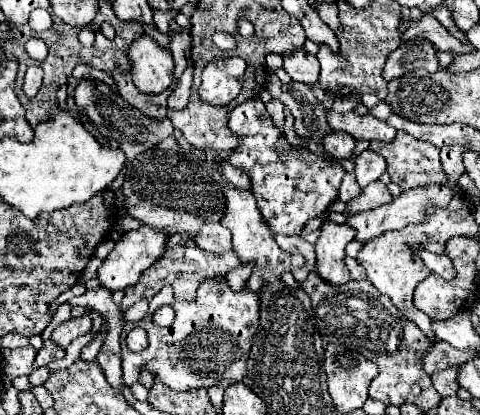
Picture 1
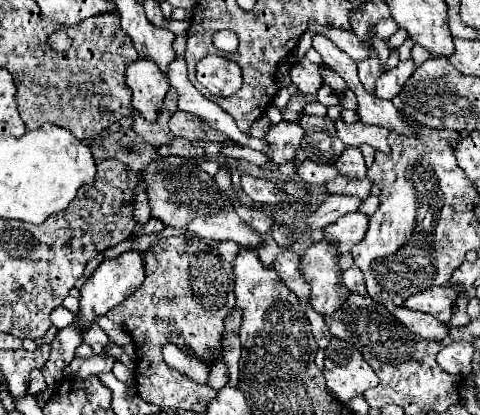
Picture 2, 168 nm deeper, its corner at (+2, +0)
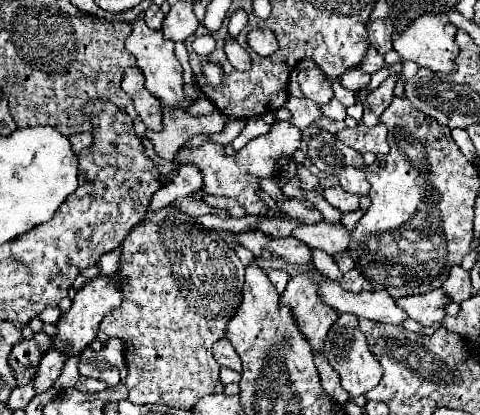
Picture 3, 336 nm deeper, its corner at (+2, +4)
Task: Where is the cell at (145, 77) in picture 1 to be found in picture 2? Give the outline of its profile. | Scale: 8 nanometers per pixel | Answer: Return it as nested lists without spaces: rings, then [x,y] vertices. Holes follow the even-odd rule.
[[[135,61],[127,73],[125,83],[133,91],[133,109],[137,109],[147,121],[157,119],[163,97],[169,89],[169,79],[159,71],[153,61]]]

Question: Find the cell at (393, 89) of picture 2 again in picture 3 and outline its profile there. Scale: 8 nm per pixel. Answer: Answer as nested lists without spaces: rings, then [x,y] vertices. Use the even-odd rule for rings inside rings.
[[[397,73],[397,75],[391,75],[387,77],[375,91],[371,91],[365,99],[365,113],[363,113],[363,123],[373,127],[379,123],[379,115],[389,107],[391,99],[393,99],[393,89],[397,85],[397,81],[401,79],[403,75]]]

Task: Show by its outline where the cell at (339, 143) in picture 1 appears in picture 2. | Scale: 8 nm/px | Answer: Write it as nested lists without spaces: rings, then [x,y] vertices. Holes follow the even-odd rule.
[[[347,147],[343,155],[337,159],[335,167],[339,169],[339,175],[345,175],[349,179],[365,179],[367,167],[363,161],[363,155],[357,147]]]

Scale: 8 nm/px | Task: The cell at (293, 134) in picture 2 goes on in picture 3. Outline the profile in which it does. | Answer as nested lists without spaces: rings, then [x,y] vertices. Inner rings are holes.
[[[275,121],[267,135],[259,135],[259,137],[251,139],[241,151],[237,151],[235,157],[225,155],[225,149],[219,143],[203,143],[199,149],[179,151],[179,163],[195,163],[201,167],[205,193],[215,195],[215,197],[237,199],[245,207],[247,213],[265,215],[267,205],[261,203],[255,193],[259,183],[251,183],[251,181],[259,181],[261,177],[275,177],[279,173],[275,167],[275,139],[283,139],[283,137],[287,137],[287,133],[291,135],[291,129],[285,129],[285,127],[293,127],[293,125],[289,121]]]

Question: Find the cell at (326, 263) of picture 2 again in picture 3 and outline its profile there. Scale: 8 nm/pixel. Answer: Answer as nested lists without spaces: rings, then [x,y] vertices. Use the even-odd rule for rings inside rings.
[[[307,269],[305,273],[291,277],[287,289],[281,293],[281,305],[289,305],[293,309],[293,315],[303,335],[311,341],[313,351],[321,351],[329,327],[339,315],[333,307],[321,303],[317,291],[323,281],[329,281],[329,277],[319,269]]]

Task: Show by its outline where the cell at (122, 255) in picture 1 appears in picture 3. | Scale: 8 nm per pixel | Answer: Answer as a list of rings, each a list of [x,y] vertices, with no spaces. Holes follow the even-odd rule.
[[[97,275],[93,279],[89,279],[85,283],[85,287],[81,287],[73,299],[73,305],[67,313],[61,315],[61,319],[57,321],[57,329],[59,333],[53,337],[53,345],[55,347],[69,347],[69,355],[81,353],[87,345],[91,345],[91,341],[97,337],[99,331],[99,323],[105,315],[109,315],[119,303],[121,303],[121,279],[117,275]]]

